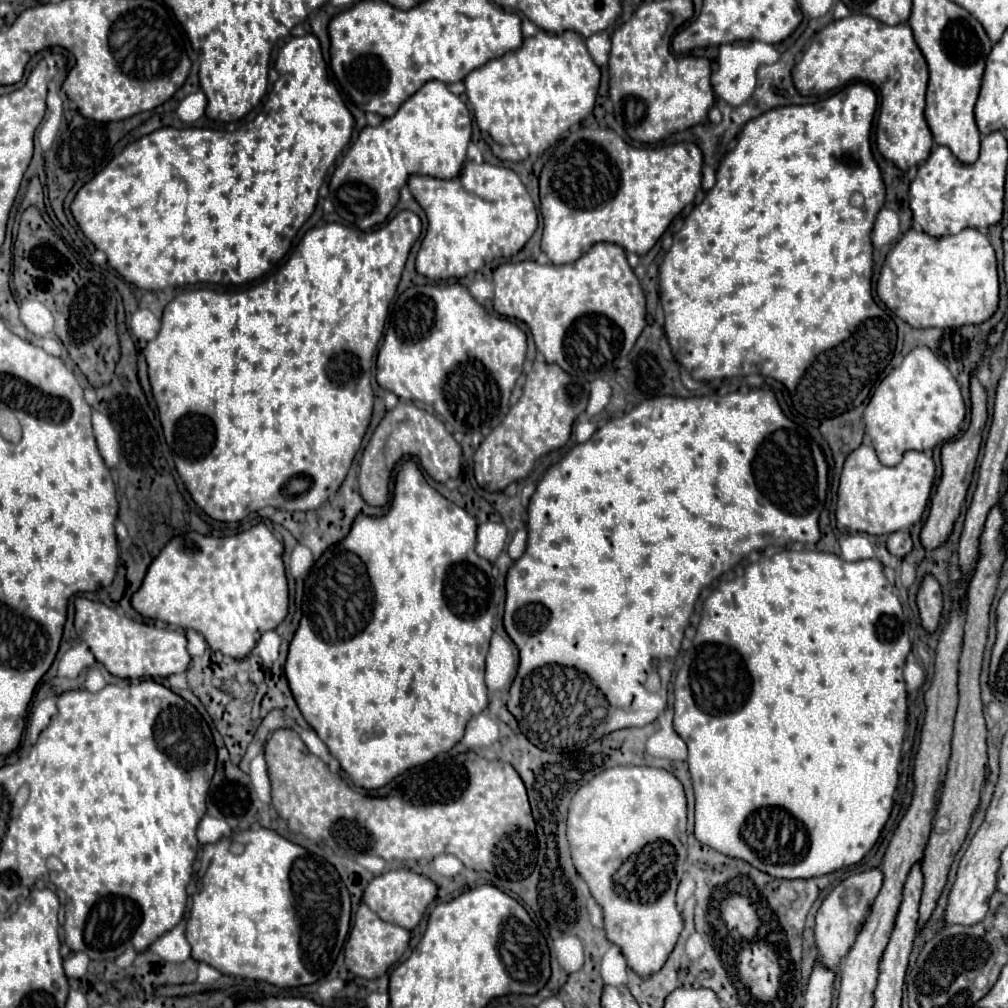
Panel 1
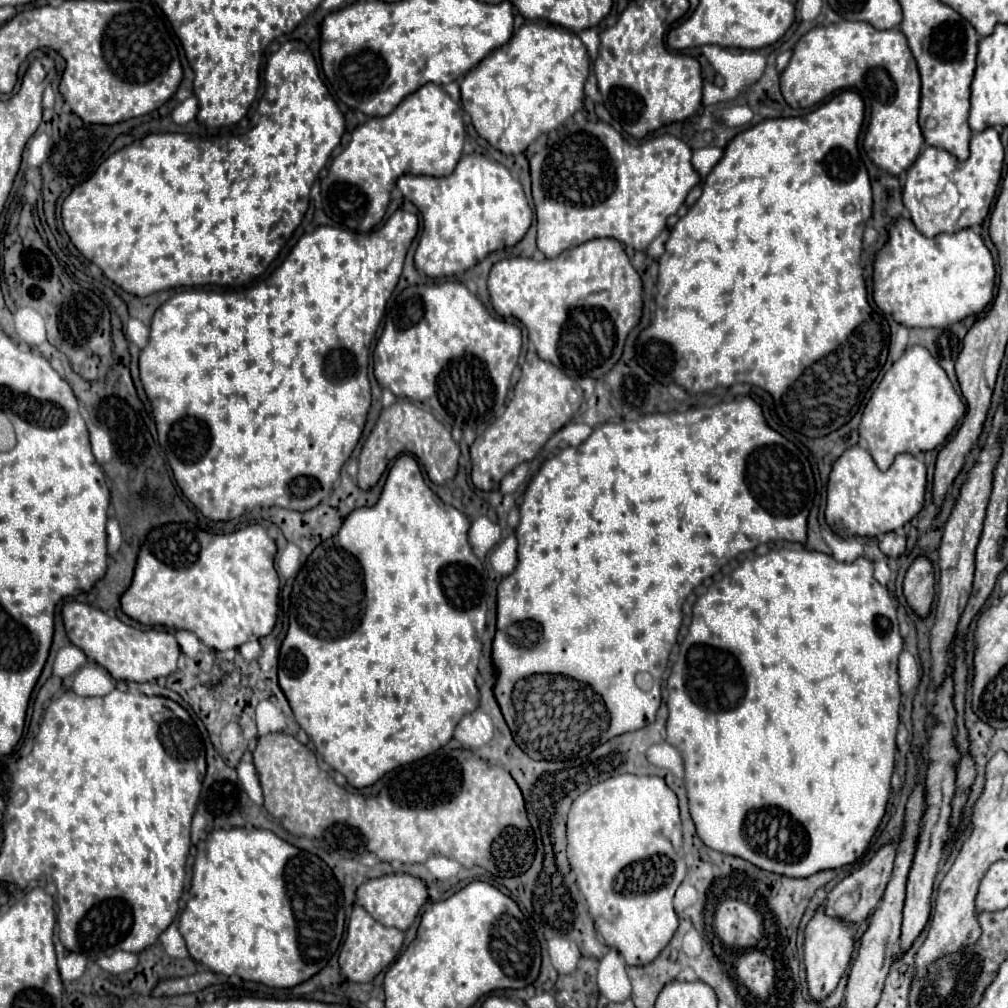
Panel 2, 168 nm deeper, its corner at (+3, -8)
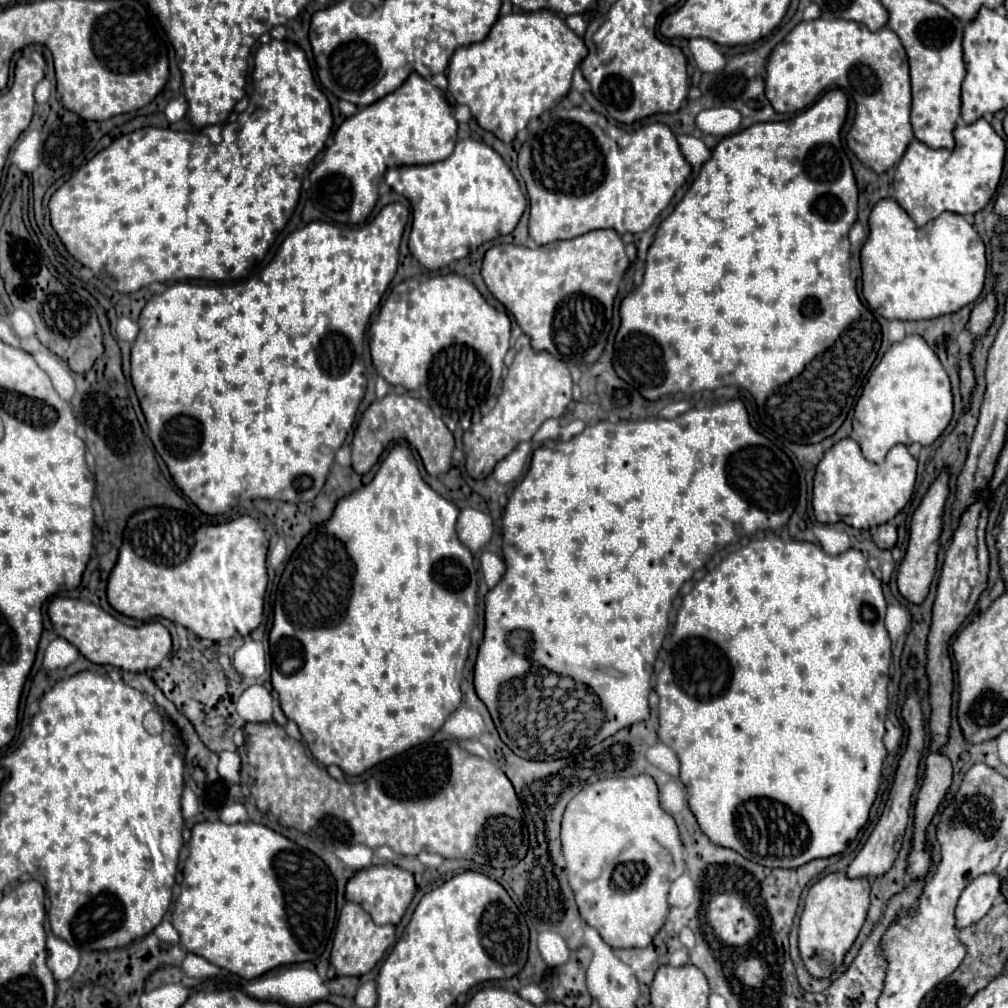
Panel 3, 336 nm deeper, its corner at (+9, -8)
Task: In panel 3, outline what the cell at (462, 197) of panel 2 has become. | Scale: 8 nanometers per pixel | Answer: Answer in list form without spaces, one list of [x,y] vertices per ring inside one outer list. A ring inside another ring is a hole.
[[[473,138],[459,140],[453,154],[441,162],[389,168],[385,172],[385,182],[397,194],[403,194],[411,202],[413,226],[409,236],[409,250],[427,270],[439,270],[443,266],[449,266],[451,262],[465,258],[471,250],[477,250],[477,246],[481,246],[483,242],[513,232],[527,206],[519,182],[505,164],[505,160],[491,146]]]

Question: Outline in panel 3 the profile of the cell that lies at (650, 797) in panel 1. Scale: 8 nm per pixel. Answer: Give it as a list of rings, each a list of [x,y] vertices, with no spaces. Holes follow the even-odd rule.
[[[651,776],[605,778],[583,788],[571,798],[563,814],[561,844],[569,886],[575,892],[581,918],[595,930],[611,948],[645,948],[665,924],[669,904],[667,894],[671,882],[683,874],[683,844],[671,814],[659,806],[657,784]]]

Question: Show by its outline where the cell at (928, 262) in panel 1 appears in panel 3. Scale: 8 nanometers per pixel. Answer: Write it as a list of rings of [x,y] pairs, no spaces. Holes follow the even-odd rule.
[[[879,200],[869,214],[869,238],[861,248],[863,268],[863,296],[871,310],[887,320],[925,320],[951,314],[971,304],[983,290],[987,258],[985,244],[965,216],[955,212],[941,212],[925,226],[915,226],[909,214],[893,200]]]

